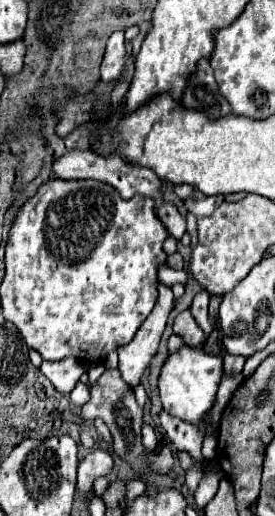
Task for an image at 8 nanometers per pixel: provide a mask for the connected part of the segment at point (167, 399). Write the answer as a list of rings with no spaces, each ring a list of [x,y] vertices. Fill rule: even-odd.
[[[183,345],[179,351],[169,353],[163,361],[161,373],[159,373],[159,393],[161,393],[161,403],[163,409],[175,417],[181,417],[185,421],[191,421],[199,425],[207,435],[213,433],[213,427],[201,425],[201,417],[211,409],[219,383],[221,383],[221,373],[223,373],[223,359],[207,355],[199,347],[189,347]]]

